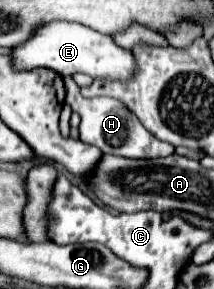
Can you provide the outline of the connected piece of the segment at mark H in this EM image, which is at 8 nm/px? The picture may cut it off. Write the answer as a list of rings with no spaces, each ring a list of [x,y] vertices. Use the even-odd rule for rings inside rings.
[[[83,97],[83,101],[79,101],[71,109],[81,115],[79,139],[89,143],[89,145],[97,145],[103,153],[113,153],[113,155],[129,157],[129,159],[153,159],[153,157],[167,157],[167,155],[171,155],[175,151],[173,145],[153,137],[141,125],[141,121],[117,99],[109,99],[109,97],[85,99]]]

